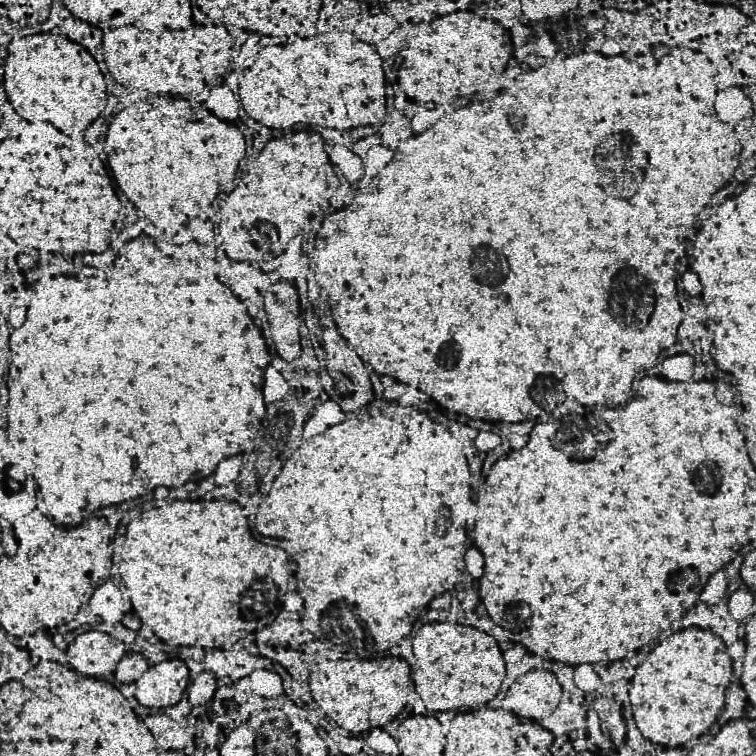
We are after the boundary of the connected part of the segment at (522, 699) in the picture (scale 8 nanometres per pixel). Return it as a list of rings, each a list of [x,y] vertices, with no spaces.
[[[523,671],[507,689],[505,709],[529,721],[543,721],[553,713],[553,701],[561,697],[561,685],[551,671]]]

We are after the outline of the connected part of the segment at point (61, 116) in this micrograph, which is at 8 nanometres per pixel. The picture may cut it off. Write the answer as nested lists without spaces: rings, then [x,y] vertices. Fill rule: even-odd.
[[[53,31],[13,37],[1,67],[7,103],[27,123],[49,123],[67,137],[79,137],[106,107],[107,86],[93,57],[79,43]]]

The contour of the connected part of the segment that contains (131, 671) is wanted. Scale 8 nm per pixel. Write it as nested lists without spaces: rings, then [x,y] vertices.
[[[127,651],[125,655],[123,655],[123,659],[121,659],[121,663],[117,665],[117,669],[115,669],[115,679],[119,681],[119,683],[123,683],[123,685],[133,685],[145,671],[147,671],[147,661],[145,661],[145,657],[141,657],[139,653],[135,653],[135,651]]]

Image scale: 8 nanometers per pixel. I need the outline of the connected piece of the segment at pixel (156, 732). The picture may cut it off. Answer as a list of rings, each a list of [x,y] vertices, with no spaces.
[[[153,715],[145,717],[145,727],[153,733],[157,751],[179,751],[183,747],[183,735],[181,735],[181,725],[177,721],[171,721],[165,715]]]

